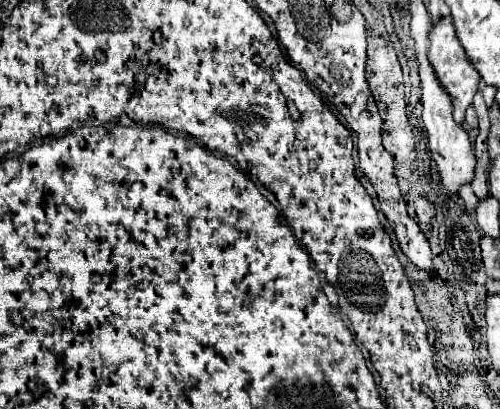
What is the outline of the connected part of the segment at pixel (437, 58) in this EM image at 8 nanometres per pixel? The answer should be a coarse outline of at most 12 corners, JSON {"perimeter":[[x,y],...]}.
{"perimeter":[[452,17],[430,29],[428,59],[454,101],[454,119],[478,91],[480,73]]}

